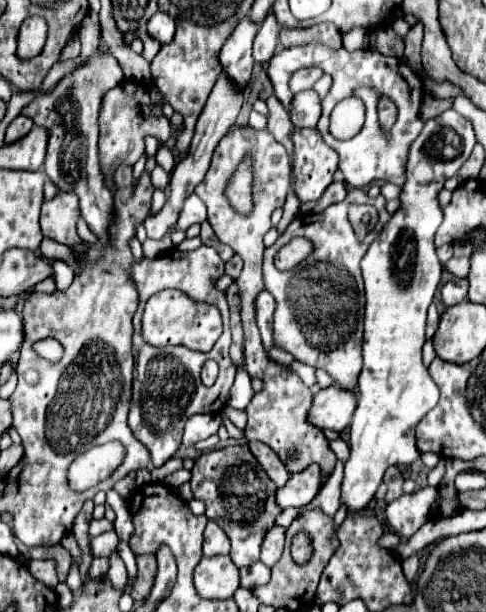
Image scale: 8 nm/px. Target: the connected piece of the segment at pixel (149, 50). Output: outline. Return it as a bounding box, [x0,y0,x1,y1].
[124,28,160,60]

